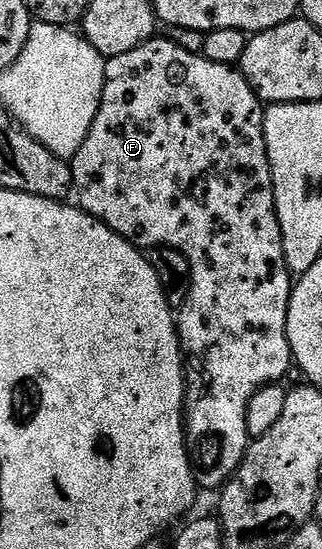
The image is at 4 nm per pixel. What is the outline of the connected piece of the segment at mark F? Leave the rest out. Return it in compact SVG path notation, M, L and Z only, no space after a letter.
M161 36L153 37L143 42L138 48L130 52L122 52L122 56L114 56L104 63L104 87L102 88L102 100L98 108L98 116L94 116L94 124L78 152L72 159L72 190L76 194L75 201L80 209L85 210L90 216L94 216L100 222L104 222L118 236L122 236L134 246L141 248L155 248L169 246L182 256L190 264L190 292L186 296L184 305L178 310L178 329L180 332L180 348L186 359L184 373L186 375L186 393L184 404L189 419L196 421L200 434L213 446L212 454L216 457L216 463L202 474L202 482L208 486L223 487L224 483L235 474L246 456L250 439L246 428L246 408L254 396L254 392L264 386L279 383L280 378L288 374L288 369L293 369L294 361L291 352L290 340L287 339L287 310L288 301L294 283L293 275L288 269L284 259L284 241L276 215L274 204L274 188L272 187L272 173L270 172L270 160L266 152L266 140L264 139L264 112L265 103L252 91L250 84L244 79L236 66L226 64L214 64L211 60L199 53L191 54L183 50L176 42L167 42Z

